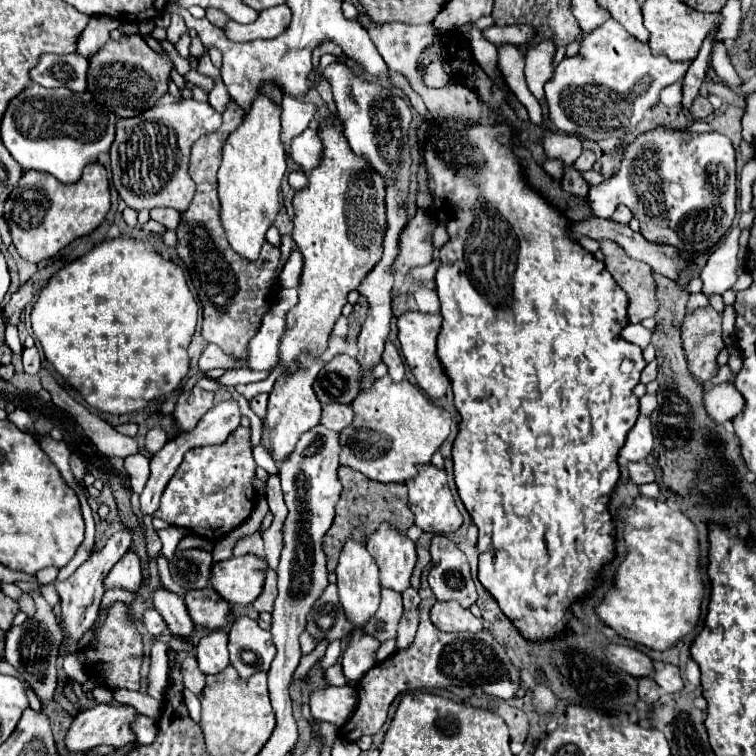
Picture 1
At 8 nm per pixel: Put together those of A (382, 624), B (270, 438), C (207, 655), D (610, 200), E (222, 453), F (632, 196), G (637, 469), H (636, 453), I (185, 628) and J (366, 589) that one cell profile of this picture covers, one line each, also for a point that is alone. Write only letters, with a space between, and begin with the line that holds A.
A
B
C
D F
E
G
H
I
J

